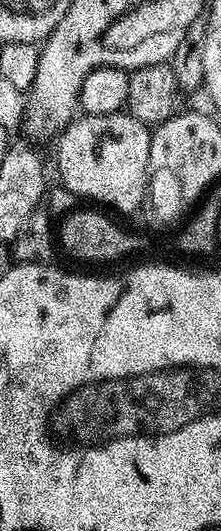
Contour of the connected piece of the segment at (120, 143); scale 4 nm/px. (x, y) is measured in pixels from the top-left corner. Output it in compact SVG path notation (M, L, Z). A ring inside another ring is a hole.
M124 111L98 116L81 114L68 121L60 132L61 137L57 140L57 172L67 191L85 200L94 200L97 203L94 205L114 208L117 212L133 212L137 207L142 207L147 196L151 135L145 124Z

